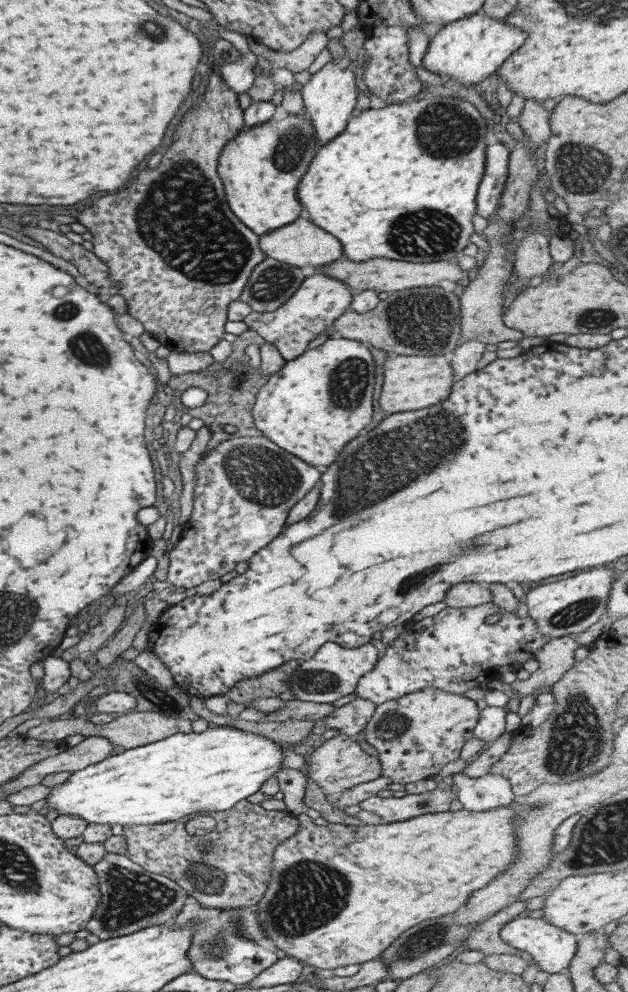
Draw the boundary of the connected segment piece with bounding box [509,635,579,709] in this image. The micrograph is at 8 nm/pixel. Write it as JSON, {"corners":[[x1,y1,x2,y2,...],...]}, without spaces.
{"corners":[[573,635,553,637,546,642,534,658,538,662,538,668,529,673,526,680,515,679,510,688,518,694,518,698,509,698,512,709,518,706,518,700,523,696,529,696,533,690,551,686,556,683,565,671,568,671,574,663,575,648,579,647,573,641]]}

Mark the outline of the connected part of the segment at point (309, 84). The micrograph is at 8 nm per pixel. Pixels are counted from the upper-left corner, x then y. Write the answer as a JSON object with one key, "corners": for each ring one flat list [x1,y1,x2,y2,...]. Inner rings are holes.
{"corners":[[346,54,335,59,331,57,331,60,310,74,309,80,302,84,300,89,303,104,302,114,312,122,318,140,318,148,336,137,351,118,351,110,355,108,355,96,359,92,355,87,354,68,355,63]]}

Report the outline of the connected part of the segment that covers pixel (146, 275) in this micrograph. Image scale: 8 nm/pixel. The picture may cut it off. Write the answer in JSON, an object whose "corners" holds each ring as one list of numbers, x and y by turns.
{"corners":[[213,71,206,78,205,90,201,96,201,104,197,108,197,104,189,106,183,114,183,118,179,120,179,124,171,130,171,144,167,146,165,154,161,156,161,162,157,168,147,168,139,172,139,182,137,182,137,172,133,174,133,182,129,182,121,192,109,194,109,196,101,196,99,198,99,208,97,202,91,204,89,208,85,208,83,212,79,212,76,216,76,222,85,226,86,231,91,234,93,240,92,252,99,261,105,263,107,267,108,277,117,283,119,294,126,302,126,314,129,314,135,320,141,322,146,332,151,333,160,342,161,345,169,350,190,351,190,352,208,352,213,348,224,336,223,325,226,320,226,310,228,305,239,299,242,289,245,287,250,276,250,271,265,259,265,255,261,252,258,245,258,236,249,230,231,211,228,207,225,193,222,187,222,182,216,173,216,166,219,153,224,149,224,144,232,139,241,129,244,128,242,119,242,111,238,103,238,95,235,94,222,79,219,73]]}

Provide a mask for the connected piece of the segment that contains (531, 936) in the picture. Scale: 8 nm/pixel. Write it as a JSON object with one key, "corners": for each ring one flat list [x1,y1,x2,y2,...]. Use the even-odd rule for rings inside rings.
{"corners":[[521,914,504,924,500,928,499,936,509,946,527,952,546,976,559,973,559,970,563,970,563,968,568,968,570,960,575,954,578,939,571,933,558,929,541,918,533,919]]}

